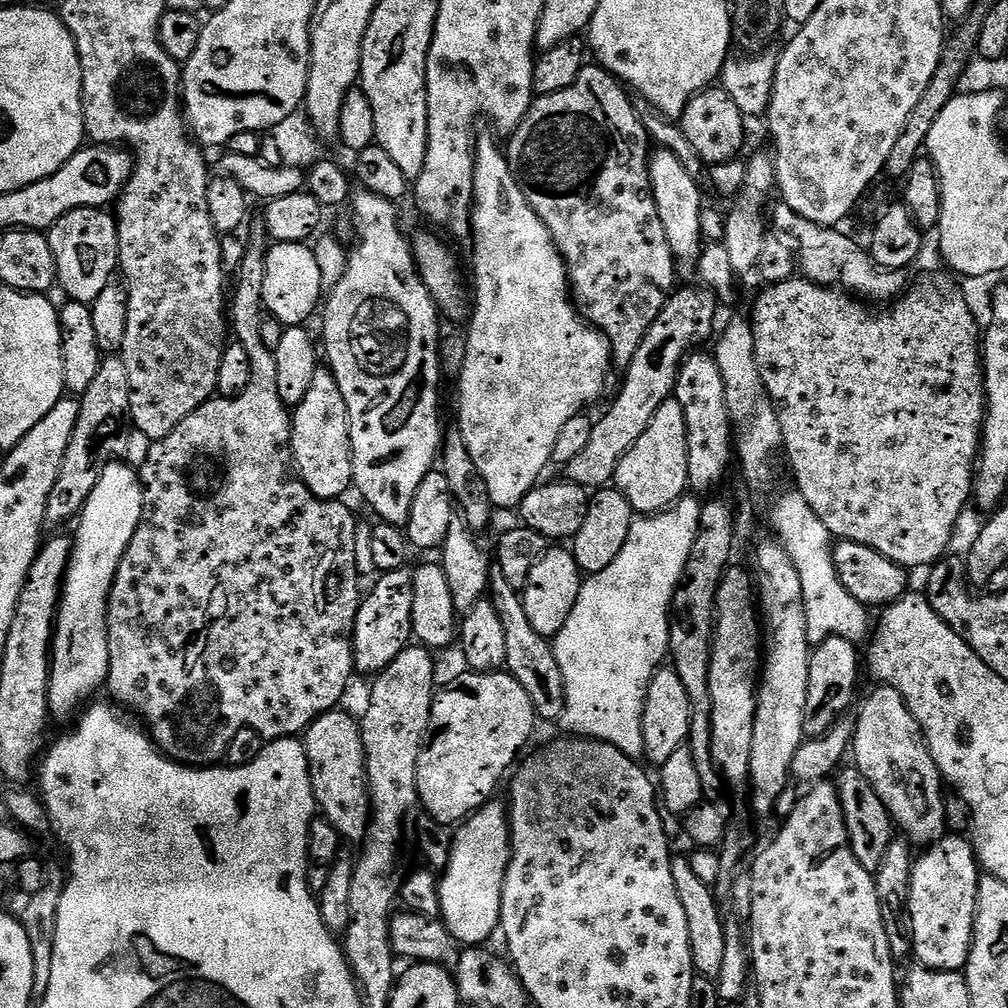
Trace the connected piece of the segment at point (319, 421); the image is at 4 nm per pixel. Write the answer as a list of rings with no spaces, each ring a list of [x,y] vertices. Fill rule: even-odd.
[[[327,366],[317,367],[314,382],[310,382],[310,390],[306,390],[306,398],[302,398],[302,402],[295,405],[292,412],[292,459],[302,483],[320,500],[340,500],[343,492],[353,487],[352,443],[348,429],[346,398],[342,398],[342,390],[332,369]]]

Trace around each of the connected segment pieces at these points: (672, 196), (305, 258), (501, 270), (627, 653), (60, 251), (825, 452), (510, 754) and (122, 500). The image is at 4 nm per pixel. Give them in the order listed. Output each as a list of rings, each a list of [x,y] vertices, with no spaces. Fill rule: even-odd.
[[[660,150],[651,157],[648,169],[652,192],[656,195],[658,214],[662,218],[662,226],[666,230],[666,238],[670,242],[672,257],[676,259],[678,272],[681,277],[693,276],[698,272],[700,254],[702,251],[702,237],[700,233],[700,188],[697,177],[682,166],[682,162],[674,153]]]
[[[273,243],[271,247],[269,247],[268,257],[266,258],[266,286],[263,287],[263,294],[264,308],[271,319],[285,326],[307,325],[309,323],[307,320],[310,319],[315,312],[317,315],[325,292],[326,289],[322,286],[322,270],[318,270],[318,262],[315,260],[311,247],[309,247],[307,243]]]
[[[484,136],[475,141],[474,151],[474,198],[472,199],[472,231],[470,240],[476,243],[476,253],[472,256],[472,264],[476,267],[476,292],[474,288],[474,307],[467,321],[466,331],[466,362],[462,362],[462,370],[458,377],[460,383],[460,421],[458,427],[462,438],[466,438],[466,450],[470,450],[470,458],[476,467],[476,476],[486,482],[488,496],[497,509],[519,509],[522,498],[531,488],[535,488],[544,467],[552,464],[554,442],[558,442],[558,433],[570,418],[581,415],[585,411],[584,404],[592,404],[604,396],[604,387],[608,384],[608,371],[613,371],[612,347],[608,344],[603,332],[587,323],[583,316],[576,311],[575,303],[570,299],[570,285],[568,282],[568,268],[556,243],[548,232],[547,226],[538,218],[536,211],[528,205],[528,199],[522,194],[518,182],[508,164],[508,158],[503,147],[496,145],[492,136]]]
[[[681,498],[662,512],[644,514],[633,519],[626,546],[622,546],[618,558],[614,558],[610,566],[606,566],[604,573],[591,573],[581,583],[578,602],[574,602],[570,618],[566,618],[562,630],[554,637],[556,661],[564,679],[564,713],[558,721],[559,727],[562,726],[568,731],[565,733],[574,736],[602,740],[605,744],[614,745],[635,761],[644,758],[643,710],[651,679],[648,652],[644,649],[644,643],[651,636],[656,644],[663,645],[666,640],[663,627],[651,632],[644,628],[644,624],[660,616],[655,604],[656,592],[660,592],[660,604],[664,610],[671,609],[676,588],[680,585],[684,567],[690,558],[690,550],[694,550],[694,538],[700,532],[701,501],[688,499]],[[651,568],[660,568],[660,576],[652,576]]]
[[[79,208],[53,224],[47,237],[50,242],[50,250],[54,250],[57,281],[66,290],[69,301],[91,305],[92,301],[98,298],[98,294],[102,294],[102,290],[106,290],[106,286],[113,283],[115,276],[112,275],[117,275],[118,272],[120,251],[118,250],[115,215],[103,208]]]
[[[951,275],[948,276],[928,276],[921,284],[913,283],[891,305],[892,312],[872,312],[867,316],[860,305],[863,303],[853,298],[847,291],[814,284],[803,278],[767,285],[763,289],[765,292],[757,298],[752,312],[750,311],[758,370],[765,388],[768,389],[768,397],[772,399],[772,405],[778,414],[784,439],[782,452],[783,455],[788,455],[788,464],[792,467],[793,478],[796,479],[795,491],[800,492],[802,498],[806,498],[806,502],[810,502],[810,510],[818,514],[818,518],[826,526],[826,530],[832,532],[833,537],[870,546],[906,570],[924,567],[927,569],[937,560],[943,560],[949,551],[948,543],[956,532],[956,523],[959,522],[964,507],[972,500],[974,469],[978,464],[982,439],[986,407],[982,340],[978,335],[978,328],[976,332],[976,320],[972,317],[963,294],[956,289],[957,281]]]
[[[468,670],[465,673],[465,676],[458,677],[449,688],[441,687],[435,693],[430,710],[428,734],[418,758],[419,807],[445,826],[459,825],[465,817],[477,808],[484,807],[495,797],[492,795],[495,794],[500,779],[509,775],[518,757],[529,747],[528,739],[531,738],[536,724],[538,725],[530,694],[526,694],[526,690],[522,690],[522,686],[507,671]]]
[[[124,462],[107,464],[75,525],[72,560],[56,613],[50,657],[52,678],[48,682],[48,706],[53,717],[79,713],[109,679],[112,655],[108,652],[108,596],[143,513],[144,486],[137,469]]]

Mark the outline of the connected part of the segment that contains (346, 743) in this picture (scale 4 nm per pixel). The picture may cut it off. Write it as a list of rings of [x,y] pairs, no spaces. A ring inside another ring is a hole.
[[[340,711],[323,712],[303,733],[302,743],[308,755],[312,789],[319,815],[326,817],[345,841],[360,842],[368,834],[368,822],[372,814],[364,743],[357,717],[347,716]]]

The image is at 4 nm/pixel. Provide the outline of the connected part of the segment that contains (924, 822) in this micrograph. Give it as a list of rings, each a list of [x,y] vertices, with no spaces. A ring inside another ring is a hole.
[[[876,686],[876,689],[864,700],[860,708],[860,716],[855,717],[856,737],[852,739],[851,755],[856,755],[854,766],[874,786],[878,798],[892,813],[893,821],[912,840],[928,846],[945,835],[944,828],[944,788],[942,777],[934,758],[928,749],[928,742],[924,739],[924,732],[914,718],[914,714],[906,706],[902,694],[898,690],[887,686]]]

